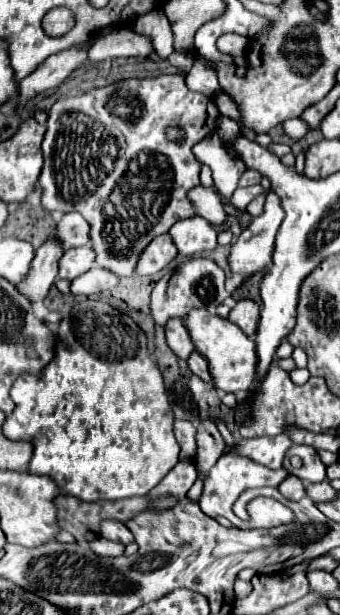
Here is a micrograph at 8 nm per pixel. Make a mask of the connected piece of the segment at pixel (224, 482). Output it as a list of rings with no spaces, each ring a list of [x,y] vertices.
[[[227,451],[219,457],[219,461],[213,465],[213,469],[209,471],[209,475],[205,477],[205,487],[203,487],[203,495],[199,499],[199,507],[205,515],[209,517],[225,517],[229,519],[235,527],[241,527],[241,529],[253,529],[253,523],[248,521],[241,521],[235,517],[235,513],[231,511],[233,503],[237,501],[237,497],[245,491],[245,489],[253,489],[253,487],[265,487],[265,485],[271,485],[271,487],[277,487],[285,477],[289,475],[289,471],[285,467],[281,469],[269,469],[265,465],[257,465],[255,461],[249,461],[249,457],[241,457],[241,455],[235,455],[233,451]]]

